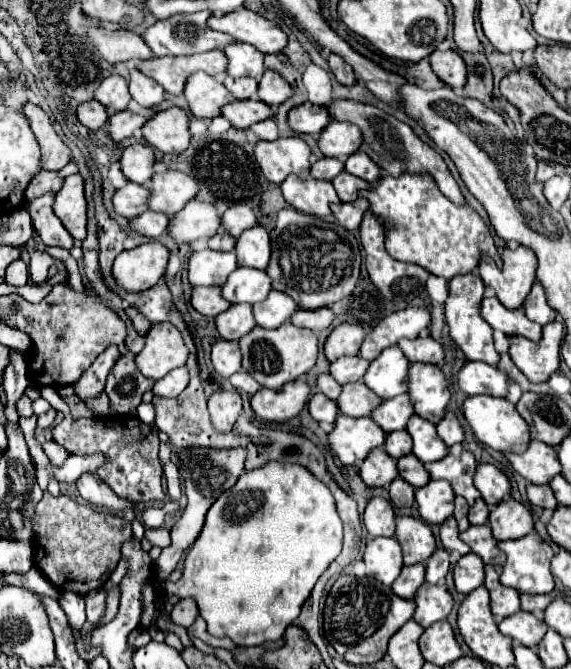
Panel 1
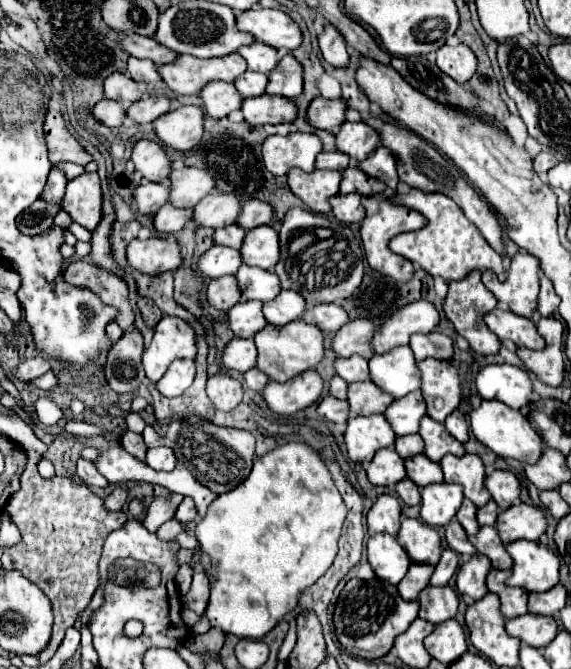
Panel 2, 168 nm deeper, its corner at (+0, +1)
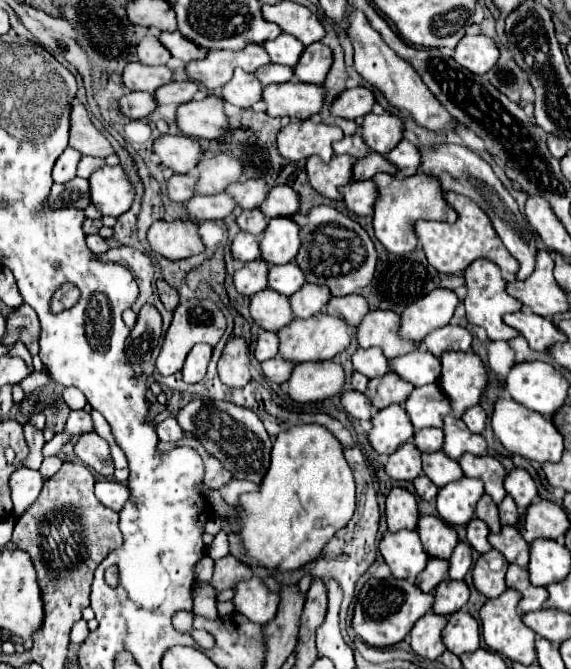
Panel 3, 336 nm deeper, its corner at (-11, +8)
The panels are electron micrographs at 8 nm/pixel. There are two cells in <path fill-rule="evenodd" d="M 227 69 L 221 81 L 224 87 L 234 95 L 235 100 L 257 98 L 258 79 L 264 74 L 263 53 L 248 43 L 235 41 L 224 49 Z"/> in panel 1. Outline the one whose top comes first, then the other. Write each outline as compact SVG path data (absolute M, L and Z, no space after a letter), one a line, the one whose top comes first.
M235 41L226 45L223 52L228 60L225 75L232 78L263 77L265 55L253 45Z
M222 75L224 87L234 95L235 100L248 100L257 98L258 79L253 77L232 78Z

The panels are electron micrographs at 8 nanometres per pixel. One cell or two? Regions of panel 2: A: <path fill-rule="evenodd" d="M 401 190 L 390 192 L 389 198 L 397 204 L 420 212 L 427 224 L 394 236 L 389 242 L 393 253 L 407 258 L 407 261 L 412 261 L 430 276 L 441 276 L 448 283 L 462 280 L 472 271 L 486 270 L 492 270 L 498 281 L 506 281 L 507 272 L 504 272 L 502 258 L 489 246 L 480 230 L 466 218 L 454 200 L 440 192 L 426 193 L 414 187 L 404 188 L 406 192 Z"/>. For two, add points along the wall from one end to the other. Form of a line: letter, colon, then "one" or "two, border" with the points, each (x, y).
A: one

